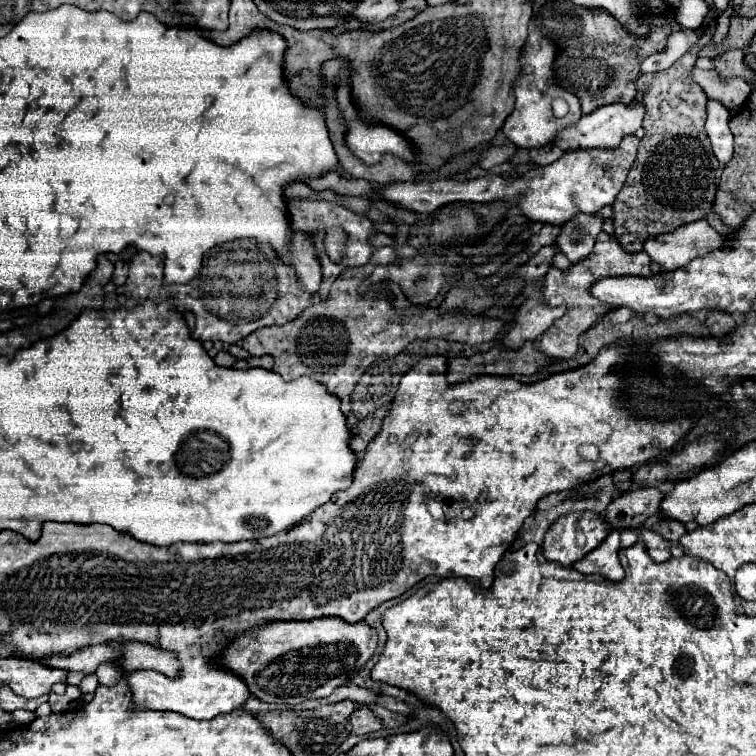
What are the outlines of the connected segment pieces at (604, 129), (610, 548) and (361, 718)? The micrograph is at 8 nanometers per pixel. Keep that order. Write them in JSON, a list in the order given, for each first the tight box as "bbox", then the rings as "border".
[{"bbox":[555,102,645,152],"border":[[[643,102],[609,104],[603,108],[597,108],[595,112],[587,114],[587,116],[581,116],[581,120],[563,128],[563,132],[559,132],[559,140],[555,140],[555,142],[565,152],[579,150],[579,148],[617,148],[619,142],[623,140],[623,136],[635,134],[641,128],[643,120],[645,120],[645,104]]]},{"bbox":[573,530,623,580],"border":[[[611,530],[609,536],[593,550],[589,552],[585,558],[577,560],[573,564],[575,570],[583,572],[583,574],[603,574],[609,580],[621,580],[623,578],[623,568],[619,562],[619,532]]]},{"bbox":[349,708,381,734],"border":[[[359,708],[353,712],[353,716],[349,718],[351,724],[351,734],[369,734],[369,732],[377,732],[381,730],[381,720],[369,712],[369,708]]]}]

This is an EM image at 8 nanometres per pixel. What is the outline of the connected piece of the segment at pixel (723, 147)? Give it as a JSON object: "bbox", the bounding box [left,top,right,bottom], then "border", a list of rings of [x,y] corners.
{"bbox":[707,100,733,164],"border":[[[711,100],[707,104],[707,134],[713,146],[713,154],[721,164],[727,164],[733,156],[733,136],[729,130],[729,110],[719,102]]]}

